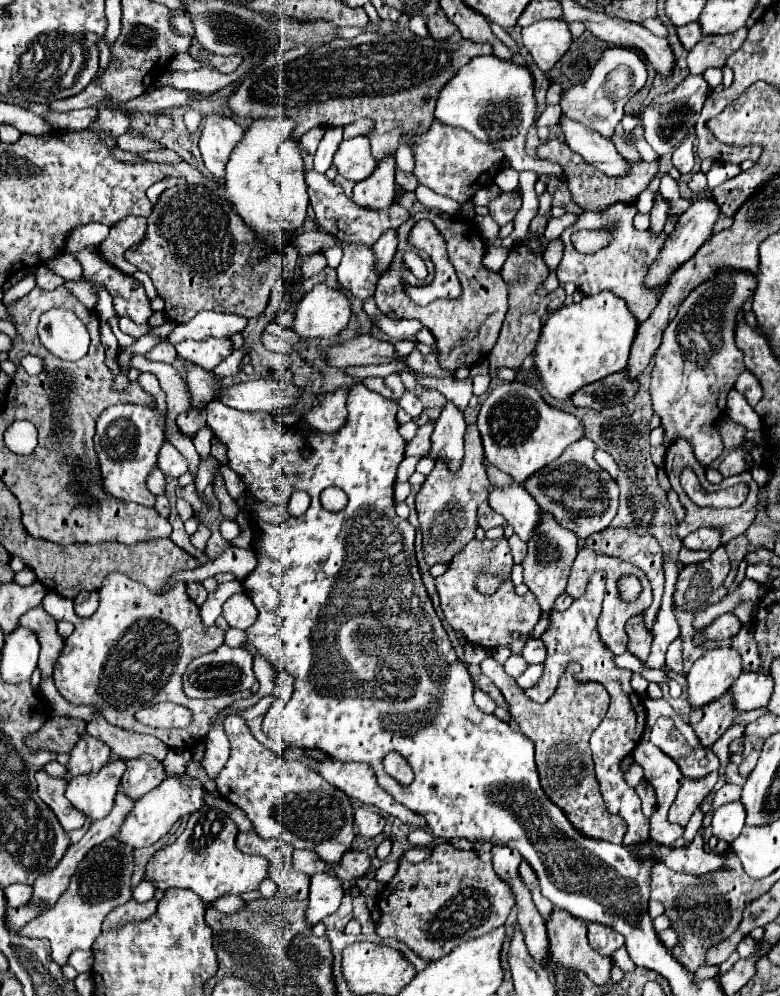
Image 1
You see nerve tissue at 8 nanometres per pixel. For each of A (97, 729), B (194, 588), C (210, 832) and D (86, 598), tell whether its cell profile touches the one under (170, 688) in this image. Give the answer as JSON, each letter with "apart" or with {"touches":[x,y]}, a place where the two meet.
{"A":{"touches":[133,731]},"B":{"touches":[190,597]},"C":"apart","D":{"touches":[92,614]}}

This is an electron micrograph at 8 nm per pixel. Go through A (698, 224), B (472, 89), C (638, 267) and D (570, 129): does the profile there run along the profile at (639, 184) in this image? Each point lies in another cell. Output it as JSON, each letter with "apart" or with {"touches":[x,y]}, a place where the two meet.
{"A":"apart","B":{"touches":[557,162]},"C":{"touches":[608,207]},"D":{"touches":[594,166]}}

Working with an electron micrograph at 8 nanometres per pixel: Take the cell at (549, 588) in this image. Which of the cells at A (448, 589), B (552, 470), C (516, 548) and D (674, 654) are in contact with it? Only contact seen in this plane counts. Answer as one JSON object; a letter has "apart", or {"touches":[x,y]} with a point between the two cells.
{"A":{"touches":[536,599]},"B":{"touches":[559,523]},"C":{"touches":[526,553]},"D":"apart"}

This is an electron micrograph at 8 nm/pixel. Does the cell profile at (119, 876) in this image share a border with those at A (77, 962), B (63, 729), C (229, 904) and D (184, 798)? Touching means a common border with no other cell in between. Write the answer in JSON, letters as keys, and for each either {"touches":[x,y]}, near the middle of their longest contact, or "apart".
{"A":{"touches":[77,949]},"B":"apart","C":"apart","D":{"touches":[123,843]}}

